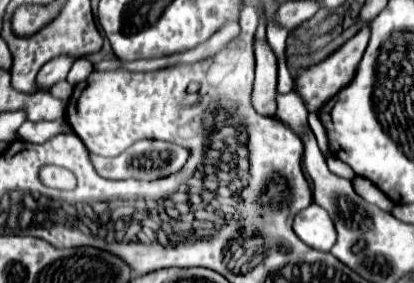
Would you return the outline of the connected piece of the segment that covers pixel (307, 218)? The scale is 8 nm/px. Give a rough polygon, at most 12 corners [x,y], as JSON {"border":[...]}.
{"border":[[315,202],[295,216],[307,246],[329,250],[337,238],[327,210]]}

